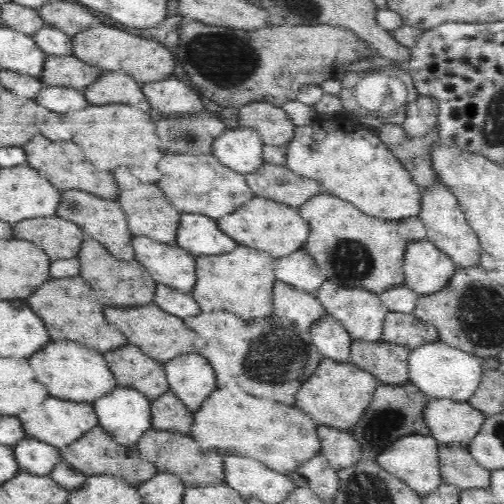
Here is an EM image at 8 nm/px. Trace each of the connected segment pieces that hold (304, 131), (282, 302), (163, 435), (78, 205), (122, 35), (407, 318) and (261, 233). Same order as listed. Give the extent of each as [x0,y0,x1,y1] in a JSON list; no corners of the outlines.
[[284,122,421,220],[273,279,328,330],[136,429,224,487],[55,190,135,261],[71,26,174,84],[380,312,439,349],[215,196,311,259]]

